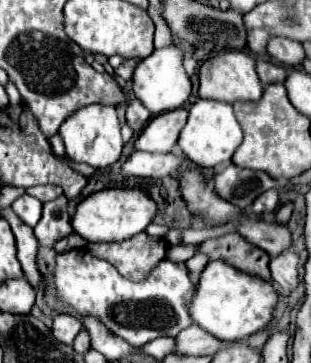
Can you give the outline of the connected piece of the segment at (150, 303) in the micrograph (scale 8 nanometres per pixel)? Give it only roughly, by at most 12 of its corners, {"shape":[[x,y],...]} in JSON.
{"shape":[[87,248],[57,254],[53,296],[143,346],[191,326],[185,264],[133,282]]}

